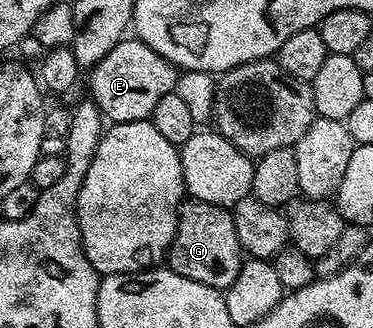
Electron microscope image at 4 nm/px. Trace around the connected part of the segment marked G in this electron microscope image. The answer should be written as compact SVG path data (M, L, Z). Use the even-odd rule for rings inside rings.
M195 200L185 201L181 205L172 249L166 255L167 265L173 272L186 276L186 280L198 280L198 284L206 284L223 292L228 289L230 284L234 284L234 276L238 276L240 266L245 260L245 255L238 244L238 232L234 232L231 209Z

